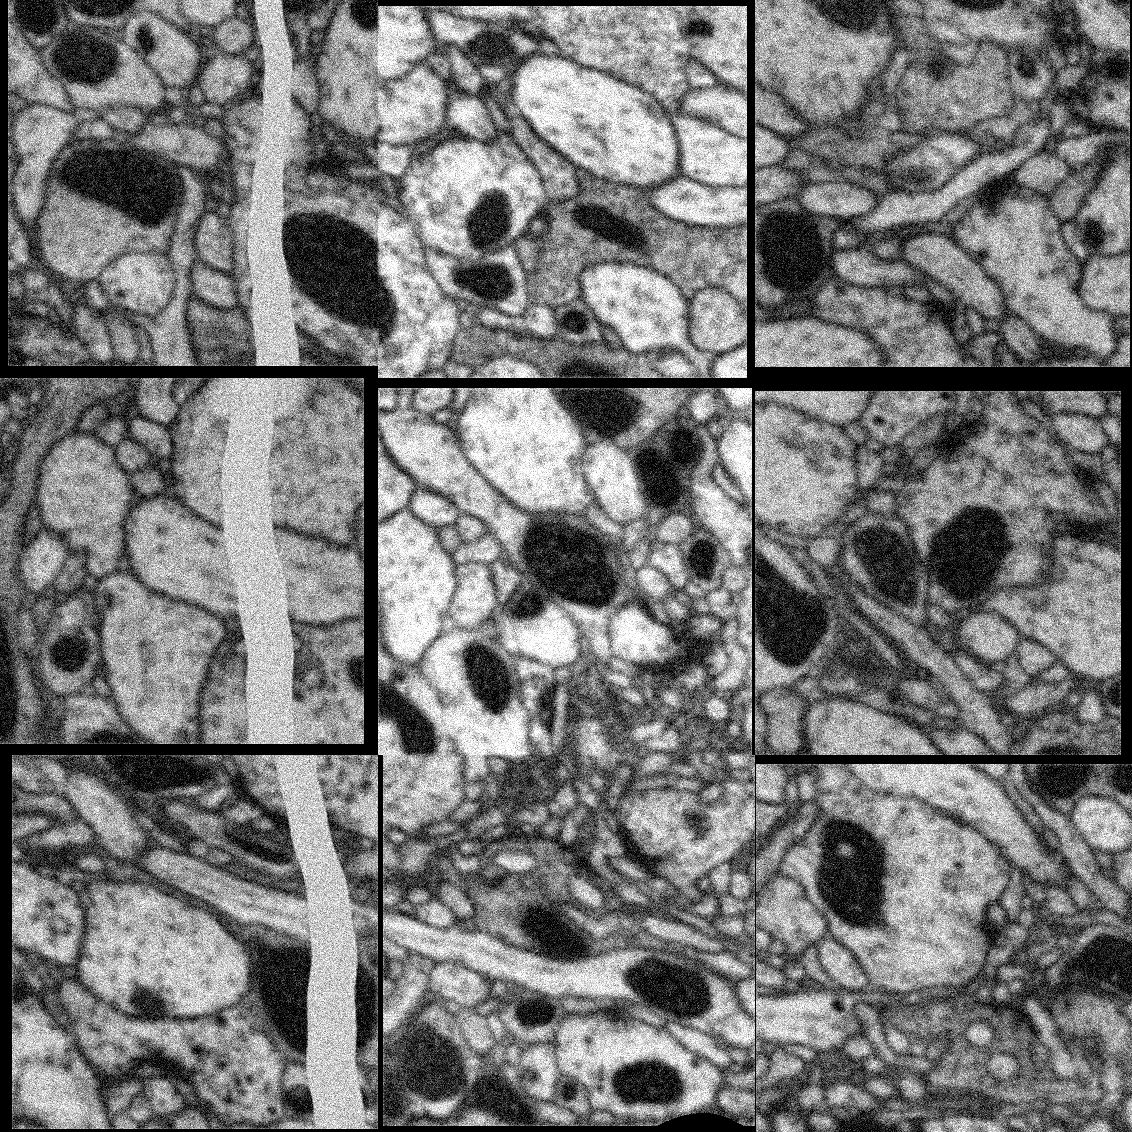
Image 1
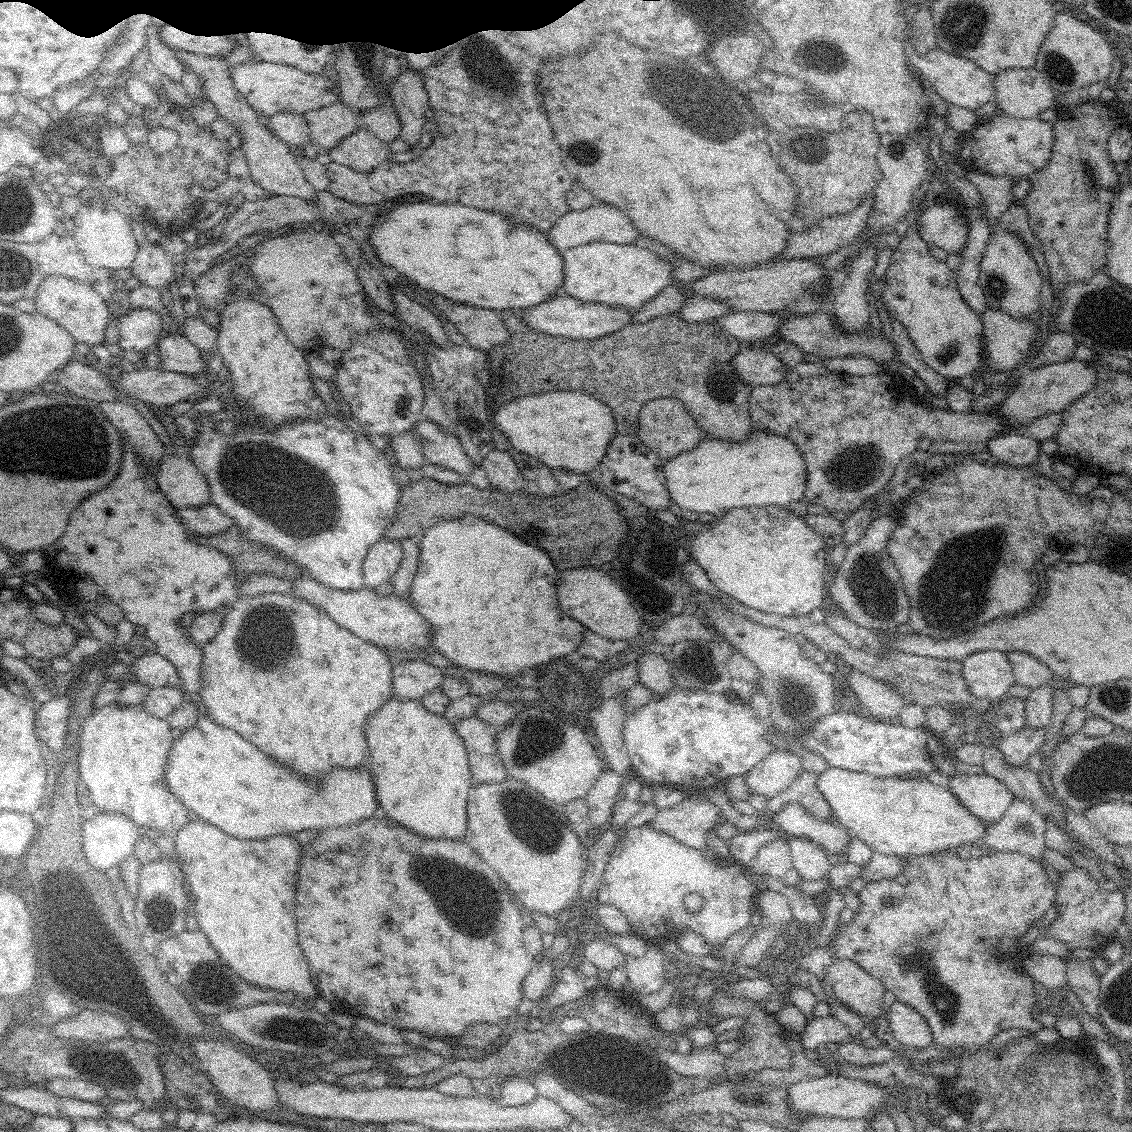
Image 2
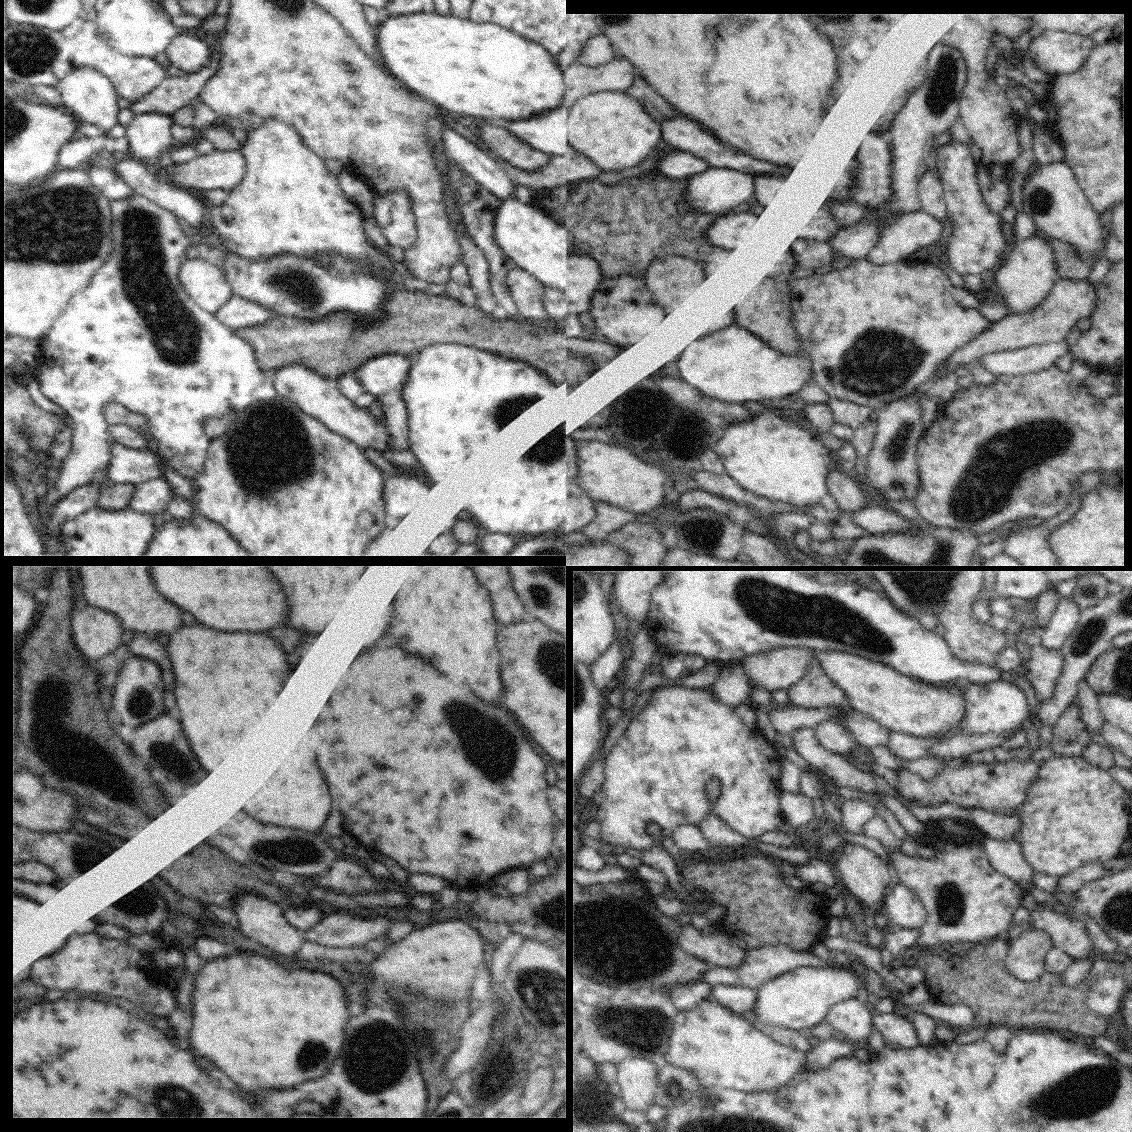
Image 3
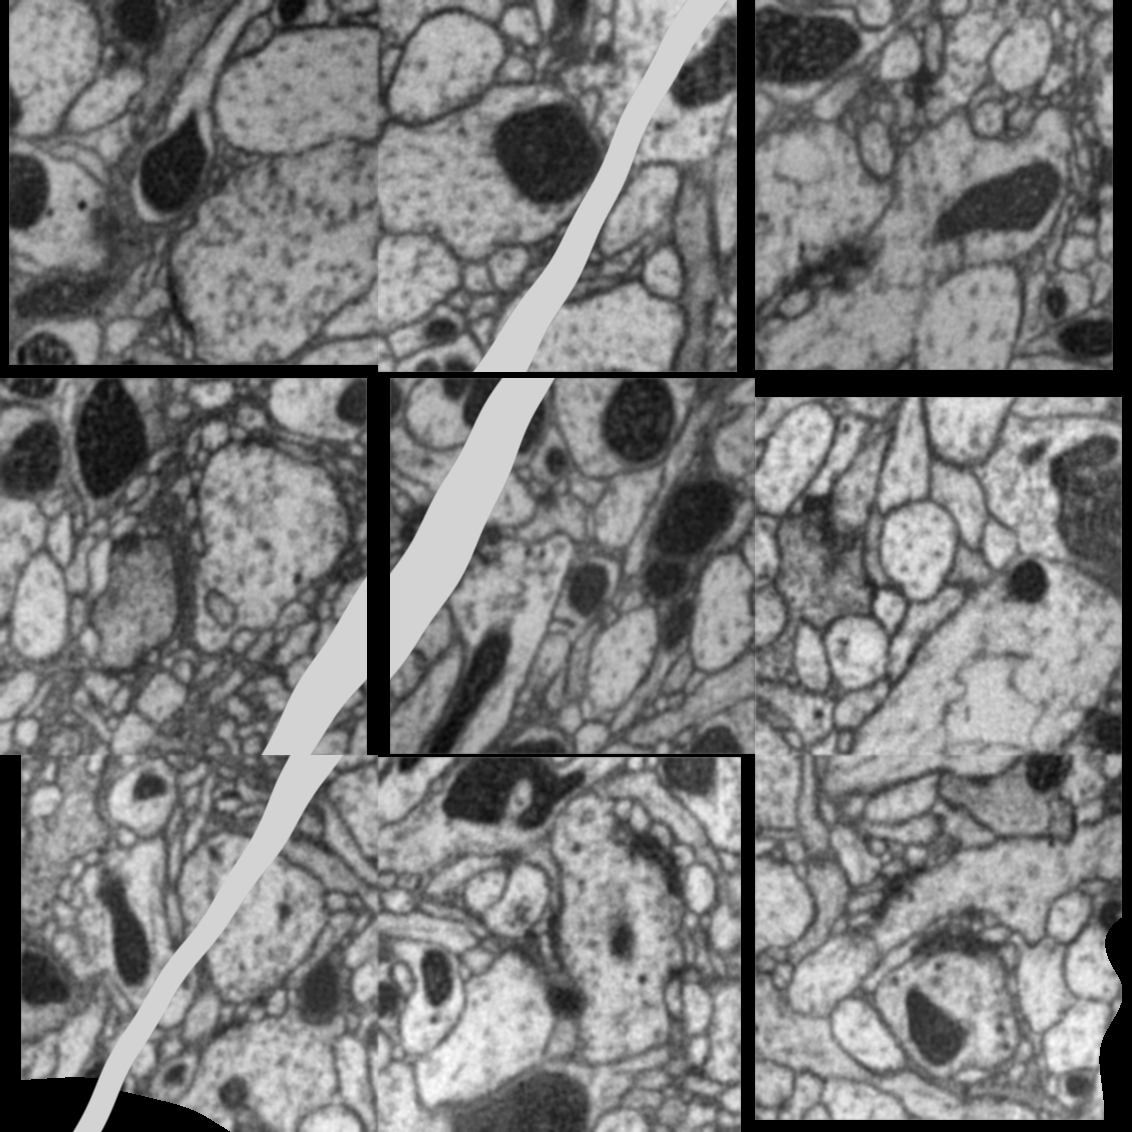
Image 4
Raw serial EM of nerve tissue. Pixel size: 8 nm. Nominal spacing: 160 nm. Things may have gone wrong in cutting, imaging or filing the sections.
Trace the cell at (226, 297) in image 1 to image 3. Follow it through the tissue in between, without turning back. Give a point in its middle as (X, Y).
(240, 313)

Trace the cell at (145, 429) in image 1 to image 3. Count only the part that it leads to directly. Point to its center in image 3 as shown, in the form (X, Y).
(128, 466)

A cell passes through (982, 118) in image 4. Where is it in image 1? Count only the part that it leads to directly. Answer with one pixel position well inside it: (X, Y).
(236, 36)

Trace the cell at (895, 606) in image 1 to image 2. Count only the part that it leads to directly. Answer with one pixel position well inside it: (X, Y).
(868, 589)

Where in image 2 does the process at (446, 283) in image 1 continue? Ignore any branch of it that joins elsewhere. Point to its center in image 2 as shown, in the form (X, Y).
(440, 448)

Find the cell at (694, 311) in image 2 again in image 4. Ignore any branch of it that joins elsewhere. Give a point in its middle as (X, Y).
(889, 606)

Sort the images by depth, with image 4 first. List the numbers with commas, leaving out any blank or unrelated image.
4, 3, 2, 1

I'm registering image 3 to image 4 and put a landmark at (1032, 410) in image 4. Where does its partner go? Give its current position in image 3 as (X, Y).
(476, 4)

